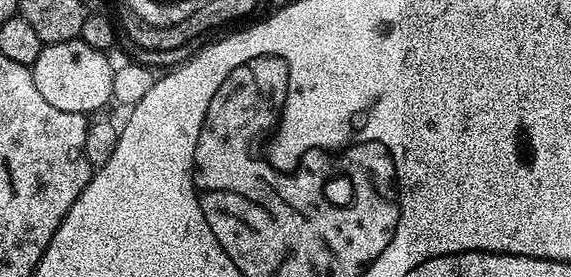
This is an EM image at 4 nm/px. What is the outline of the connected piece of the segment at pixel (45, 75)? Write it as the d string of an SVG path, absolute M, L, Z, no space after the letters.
M81 38L63 43L47 43L32 68L36 89L40 89L44 101L56 105L56 109L81 115L98 111L112 99L115 68L110 65L110 58L107 52L92 49L92 45L82 42Z

